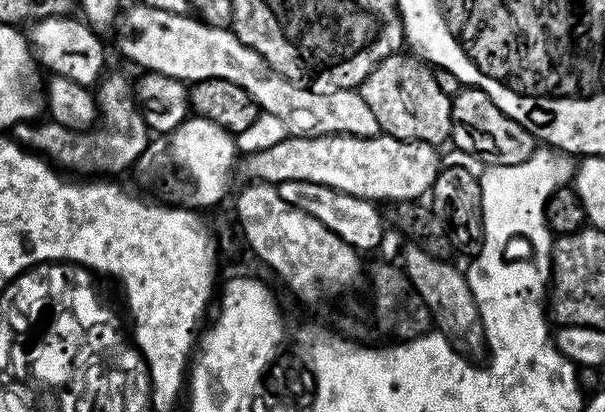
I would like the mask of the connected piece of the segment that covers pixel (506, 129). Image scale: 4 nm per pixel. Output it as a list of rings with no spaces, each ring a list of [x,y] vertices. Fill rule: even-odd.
[[[466,87],[453,96],[450,108],[452,109],[450,139],[466,155],[486,159],[487,164],[508,166],[528,161],[536,150],[534,134],[500,109],[496,109],[494,102],[475,87]]]

